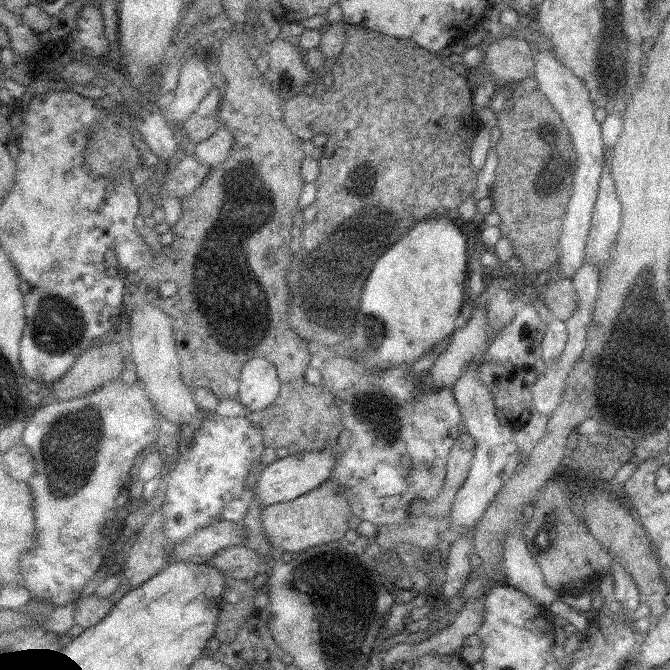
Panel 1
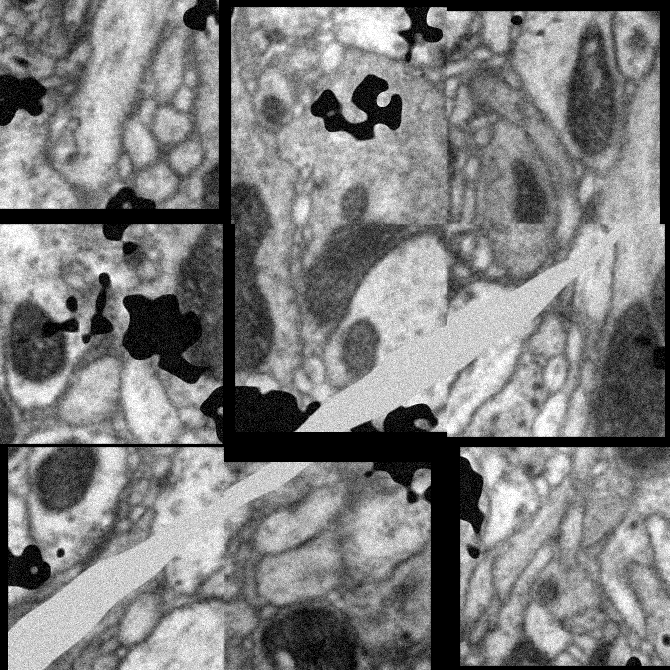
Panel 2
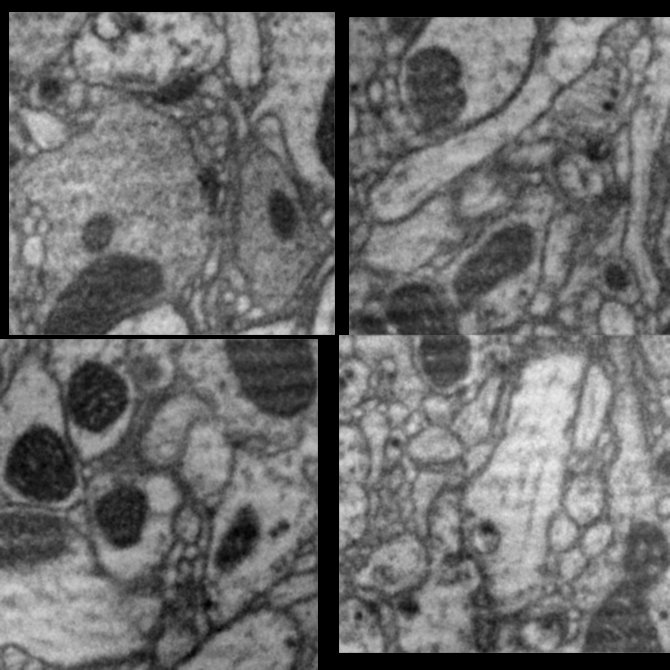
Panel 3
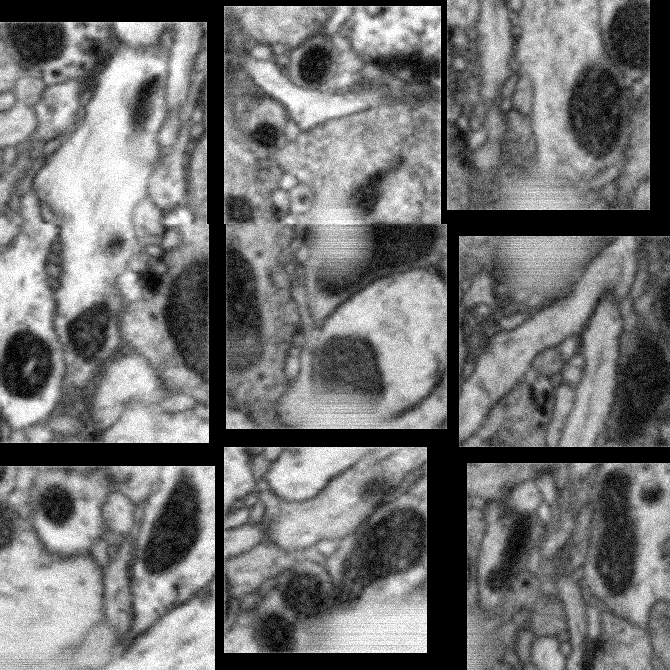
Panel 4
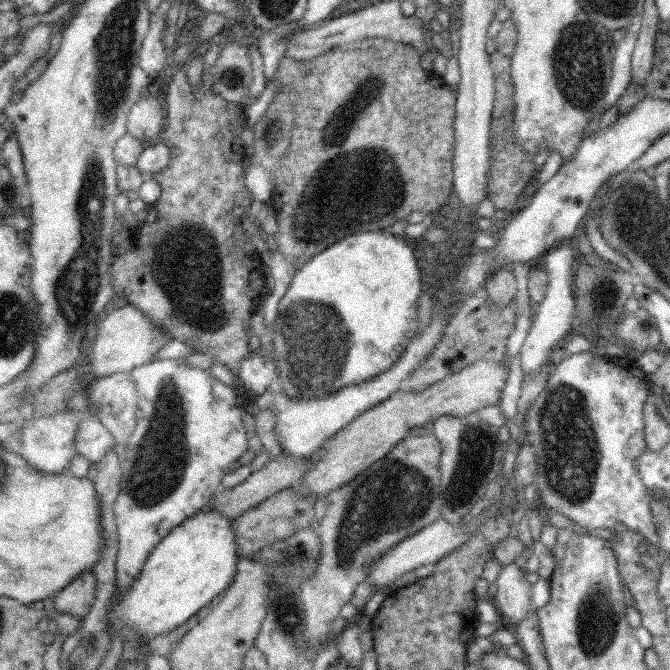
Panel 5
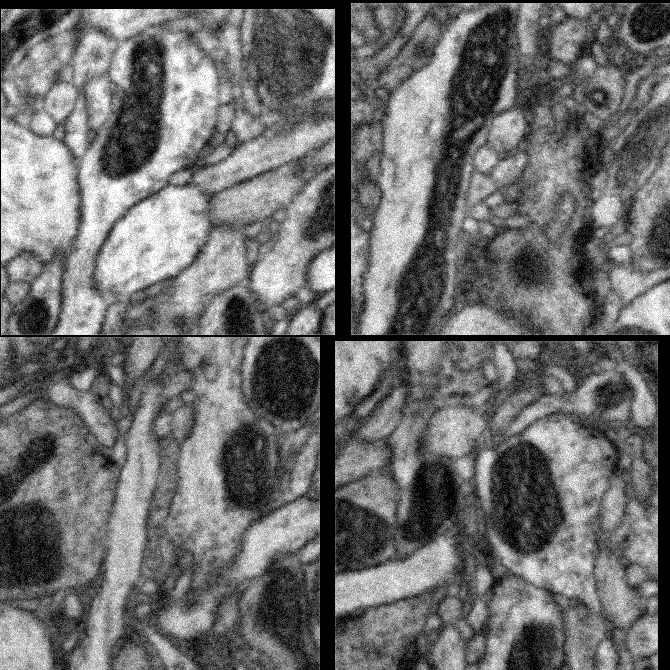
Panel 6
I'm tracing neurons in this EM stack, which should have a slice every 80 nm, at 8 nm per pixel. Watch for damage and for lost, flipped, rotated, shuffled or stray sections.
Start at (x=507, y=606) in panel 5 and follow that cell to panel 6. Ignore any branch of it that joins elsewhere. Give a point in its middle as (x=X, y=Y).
(x=449, y=654)

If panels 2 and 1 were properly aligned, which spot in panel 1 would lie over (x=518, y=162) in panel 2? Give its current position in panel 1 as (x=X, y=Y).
(x=541, y=126)

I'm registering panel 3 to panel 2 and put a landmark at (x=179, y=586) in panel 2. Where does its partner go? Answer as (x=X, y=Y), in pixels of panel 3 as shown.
(x=222, y=602)

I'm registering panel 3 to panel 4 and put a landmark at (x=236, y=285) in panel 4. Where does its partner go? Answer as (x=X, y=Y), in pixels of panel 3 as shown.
(x=638, y=642)

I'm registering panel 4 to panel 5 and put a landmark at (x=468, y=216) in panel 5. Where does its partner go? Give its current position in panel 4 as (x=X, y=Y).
(x=515, y=293)

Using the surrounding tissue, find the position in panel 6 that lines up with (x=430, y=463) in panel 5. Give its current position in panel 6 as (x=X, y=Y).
(x=383, y=504)

